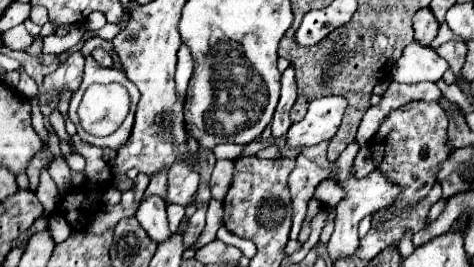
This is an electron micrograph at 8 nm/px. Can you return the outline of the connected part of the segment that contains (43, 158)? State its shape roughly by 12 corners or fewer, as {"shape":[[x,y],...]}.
{"shape":[[41,149],[28,164],[30,190],[36,192],[41,170],[52,162],[49,149]]}

